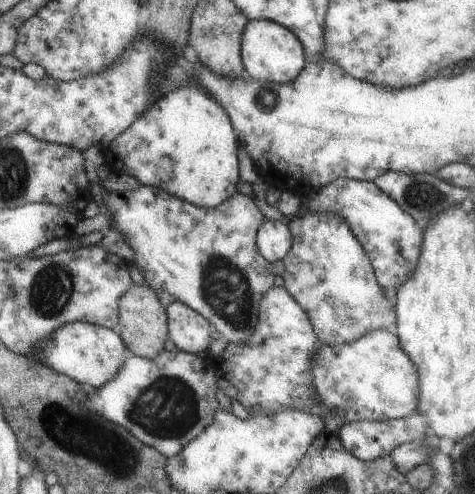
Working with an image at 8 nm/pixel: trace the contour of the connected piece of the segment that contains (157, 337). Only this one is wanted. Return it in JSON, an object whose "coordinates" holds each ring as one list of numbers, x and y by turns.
{"coordinates":[[134,283,119,301,118,325,114,330,132,354,152,360,164,350,164,344,168,339,167,323,166,307,158,300,156,292,147,285]]}

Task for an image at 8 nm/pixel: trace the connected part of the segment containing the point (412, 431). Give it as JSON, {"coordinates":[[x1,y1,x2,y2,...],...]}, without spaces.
{"coordinates":[[415,411,402,419,391,419,390,421,370,422,353,419,342,425,337,436,345,450,348,450,355,458,362,461,370,461,380,456,386,456,386,454,390,455,394,448,404,442,421,440,427,435,426,430,428,430,426,418]]}

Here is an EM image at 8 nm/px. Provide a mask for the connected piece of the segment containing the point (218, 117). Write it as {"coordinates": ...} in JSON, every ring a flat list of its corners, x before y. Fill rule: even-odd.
{"coordinates":[[200,82,180,84,155,101,141,118,104,147,105,163,116,174,134,177,140,185,150,185,206,209,225,202,237,192,240,182,238,140,226,110,200,86]]}

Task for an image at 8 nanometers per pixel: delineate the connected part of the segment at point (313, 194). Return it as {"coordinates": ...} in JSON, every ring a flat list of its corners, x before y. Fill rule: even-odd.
{"coordinates":[[337,178,320,190,311,190,304,194,309,212,336,212,346,218,352,234,356,236,375,270,376,282,384,290,392,287,398,290,407,278,414,274,418,258,422,254,424,230,422,223,417,222,406,210,398,206,390,196,382,193,373,181]]}

